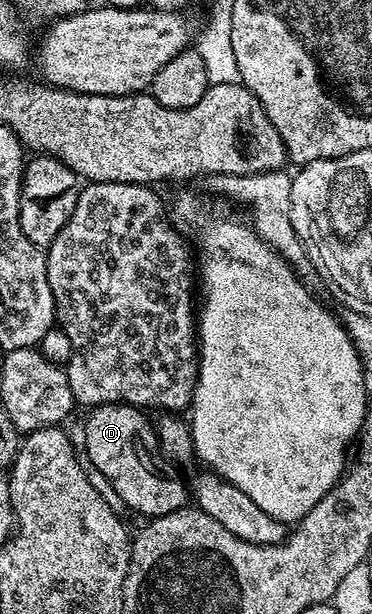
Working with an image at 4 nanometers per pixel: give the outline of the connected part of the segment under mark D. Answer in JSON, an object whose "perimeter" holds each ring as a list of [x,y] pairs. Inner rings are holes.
{"perimeter":[[[120,403],[97,405],[90,410],[83,425],[83,445],[87,448],[86,460],[91,469],[101,471],[105,479],[121,495],[133,514],[144,513],[144,518],[164,517],[184,508],[189,501],[189,489],[174,473],[172,462],[157,448],[157,433],[147,422],[142,408]]]}

